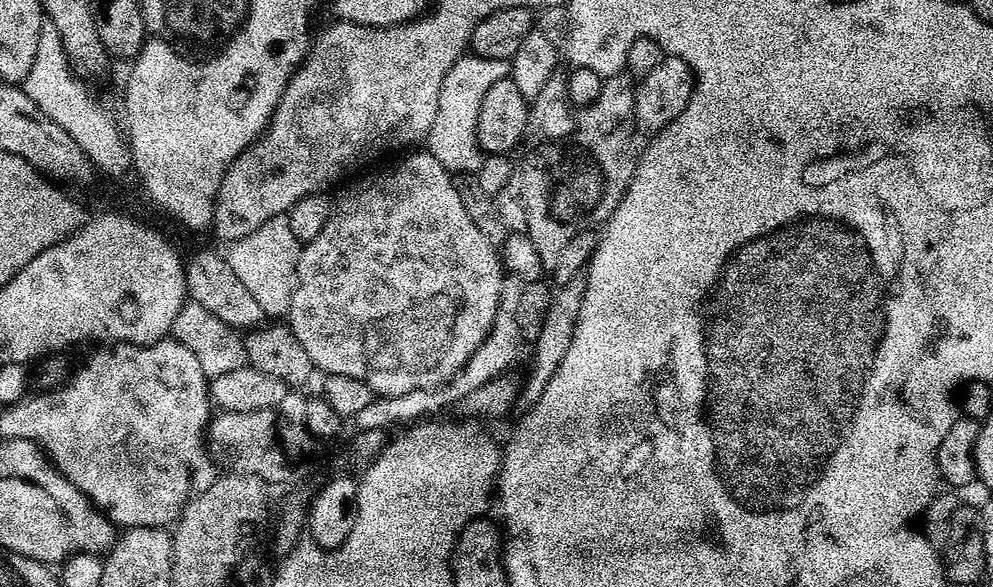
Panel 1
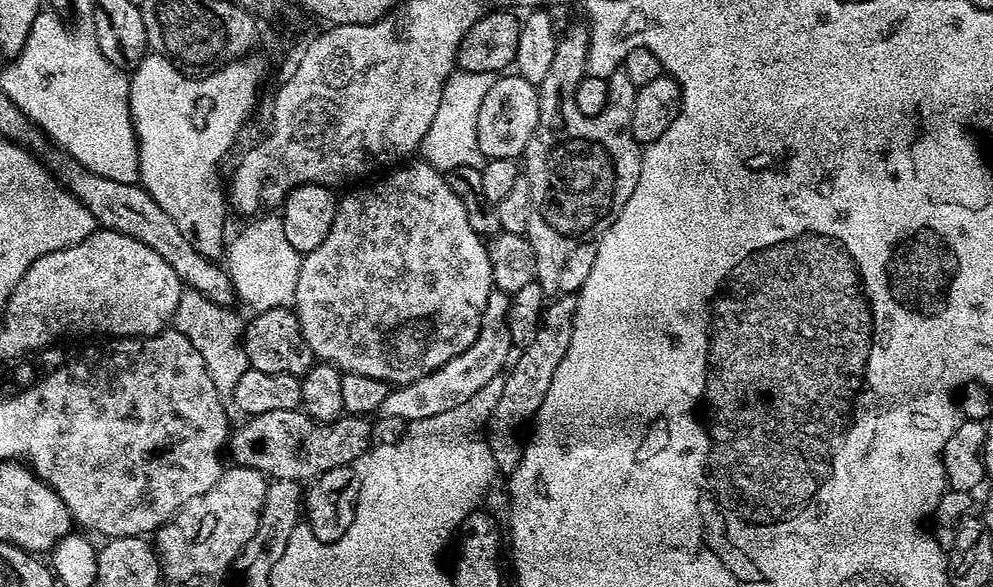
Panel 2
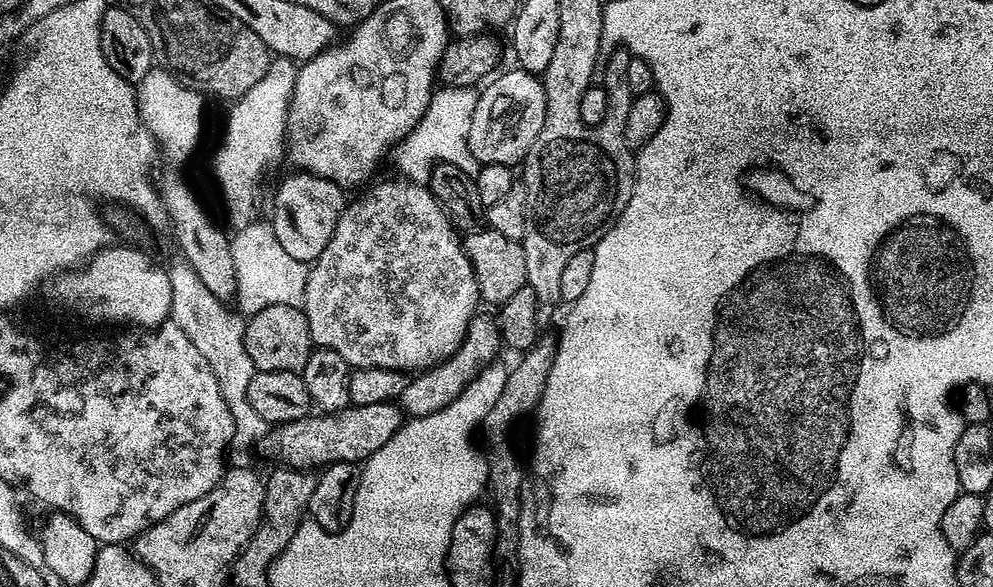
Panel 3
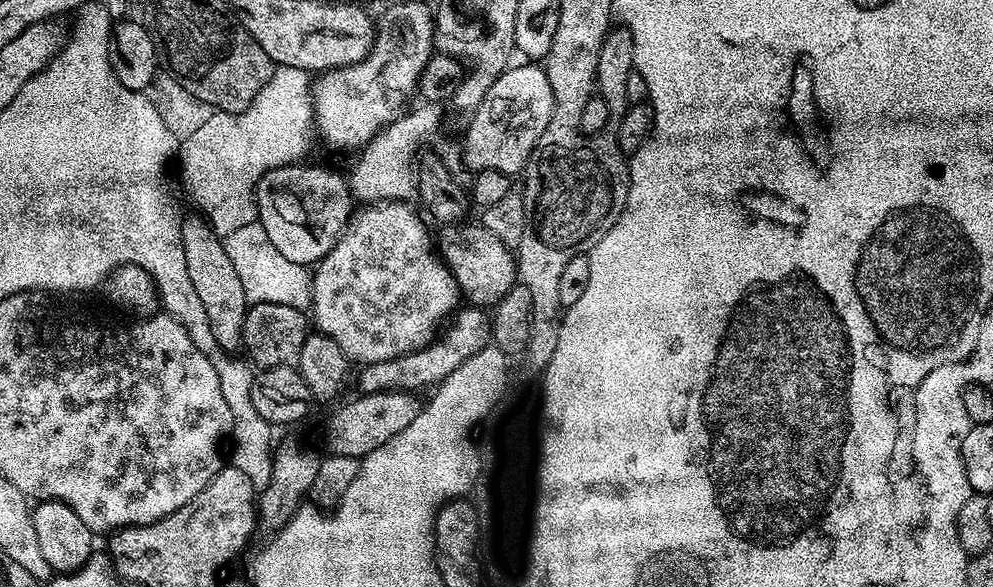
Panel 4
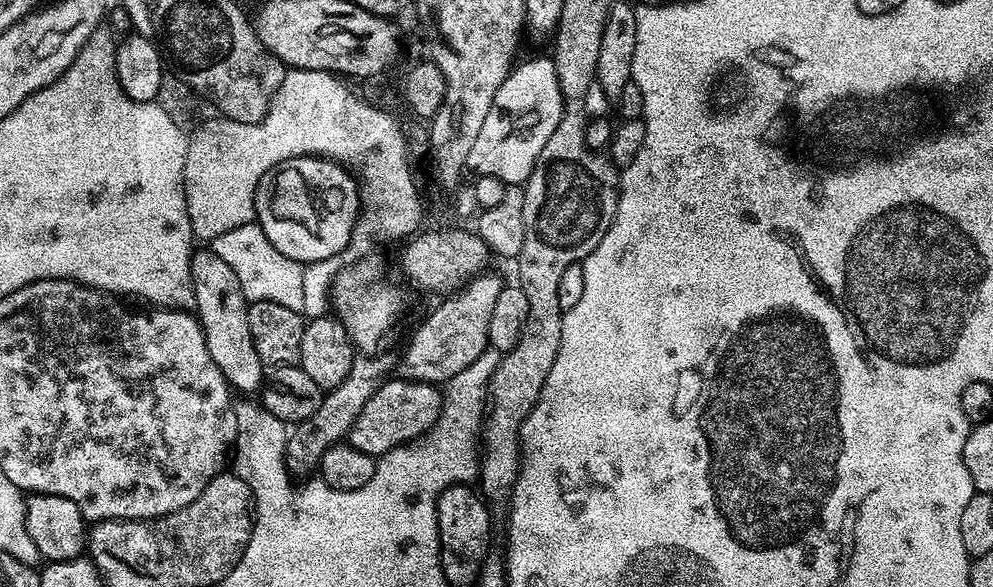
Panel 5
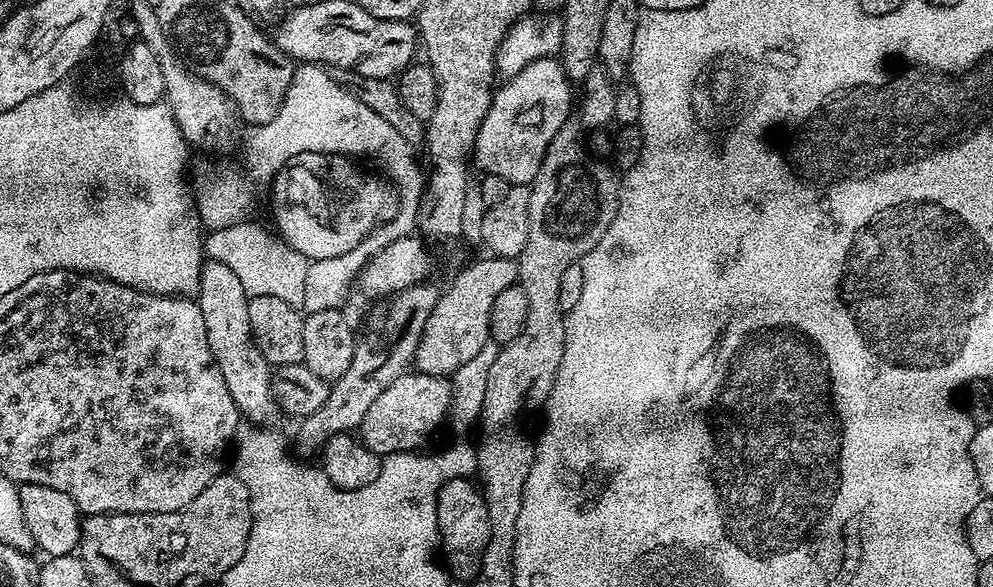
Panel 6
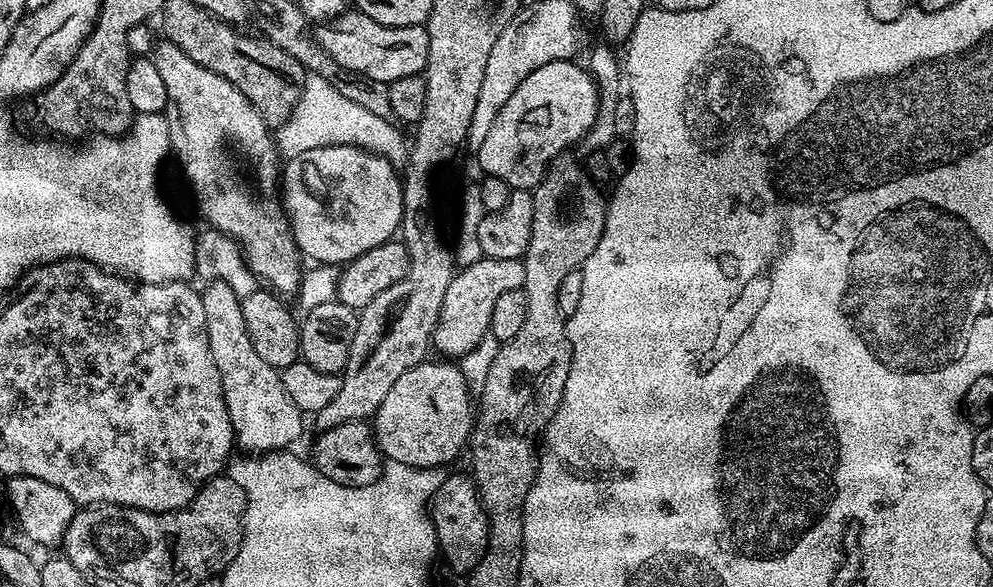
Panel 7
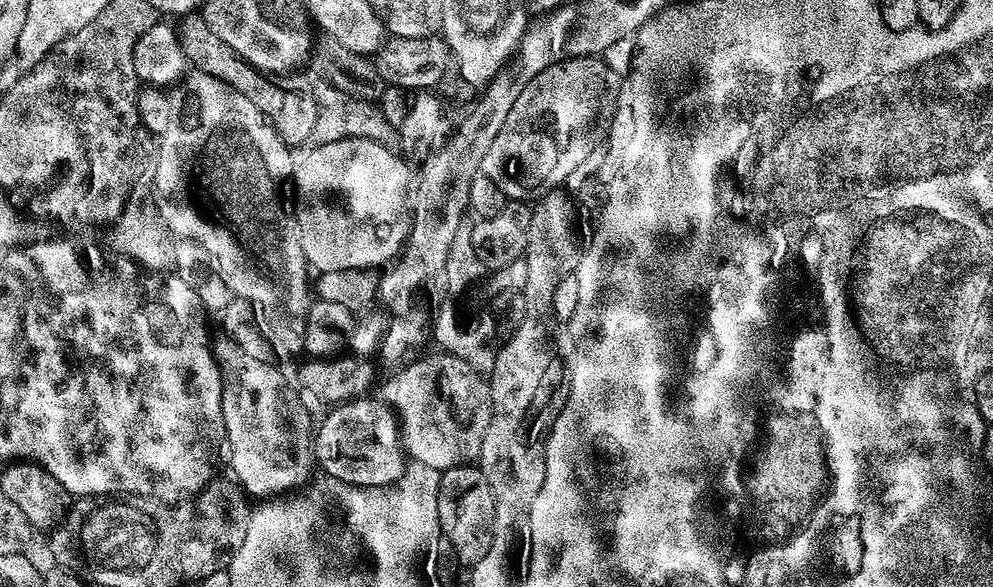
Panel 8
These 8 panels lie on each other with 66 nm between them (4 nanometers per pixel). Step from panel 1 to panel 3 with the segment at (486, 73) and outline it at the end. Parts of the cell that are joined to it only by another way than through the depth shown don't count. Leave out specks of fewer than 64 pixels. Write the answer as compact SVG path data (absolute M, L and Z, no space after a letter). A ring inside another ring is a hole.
M440 86L432 93L432 100L419 124L405 140L400 141L395 149L396 164L400 167L399 175L413 182L424 182L429 179L433 167L437 164L458 166L467 176L473 178L480 172L480 163L468 149L470 138L470 118L476 109L475 87L451 88Z

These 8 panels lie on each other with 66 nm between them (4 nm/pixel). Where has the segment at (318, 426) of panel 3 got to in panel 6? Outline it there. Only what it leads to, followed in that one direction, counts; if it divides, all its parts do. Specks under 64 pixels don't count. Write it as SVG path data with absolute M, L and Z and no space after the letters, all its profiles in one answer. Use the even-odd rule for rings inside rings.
M409 370L404 375L394 378L394 382L390 382L390 386L386 386L386 390L382 390L382 394L378 394L378 398L371 403L370 410L366 410L366 418L362 418L362 422L360 423L358 439L374 455L381 458L387 458L387 456L395 452L414 452L423 449L427 445L424 443L427 442L428 435L443 420L445 423L453 403L454 388L445 377L431 376L430 374L422 374L415 370Z

